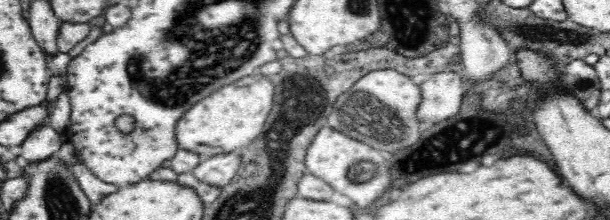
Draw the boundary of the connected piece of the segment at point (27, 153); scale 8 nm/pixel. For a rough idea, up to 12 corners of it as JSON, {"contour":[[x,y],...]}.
{"contour":[[39,125],[23,143],[21,156],[31,164],[52,157],[64,136]]}

